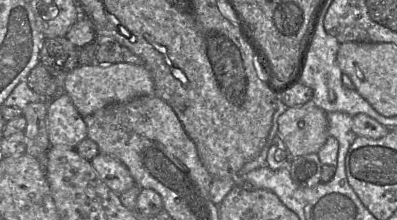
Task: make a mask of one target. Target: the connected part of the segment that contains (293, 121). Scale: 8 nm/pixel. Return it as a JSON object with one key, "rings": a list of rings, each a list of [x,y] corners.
{"rings":[[[312,101],[299,107],[288,107],[278,118],[278,136],[292,158],[308,154],[318,155],[329,137],[327,113]]]}

